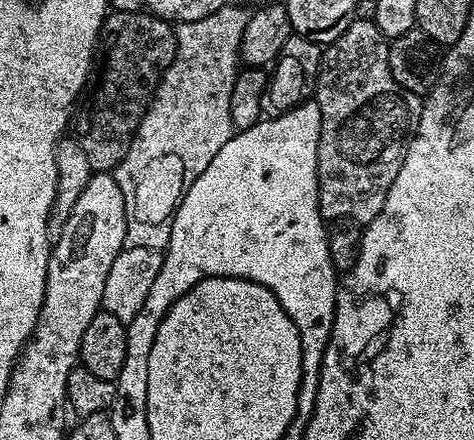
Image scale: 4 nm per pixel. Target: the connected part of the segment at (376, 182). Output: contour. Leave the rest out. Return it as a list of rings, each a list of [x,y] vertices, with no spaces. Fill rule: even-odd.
[[[372,20],[351,22],[335,42],[325,47],[313,93],[322,117],[318,145],[318,207],[323,219],[350,218],[359,224],[373,220],[384,208],[388,188],[392,188],[392,180],[396,180],[396,172],[400,172],[404,164],[410,140],[418,127],[423,99],[396,84],[388,68],[389,51],[390,42]]]

